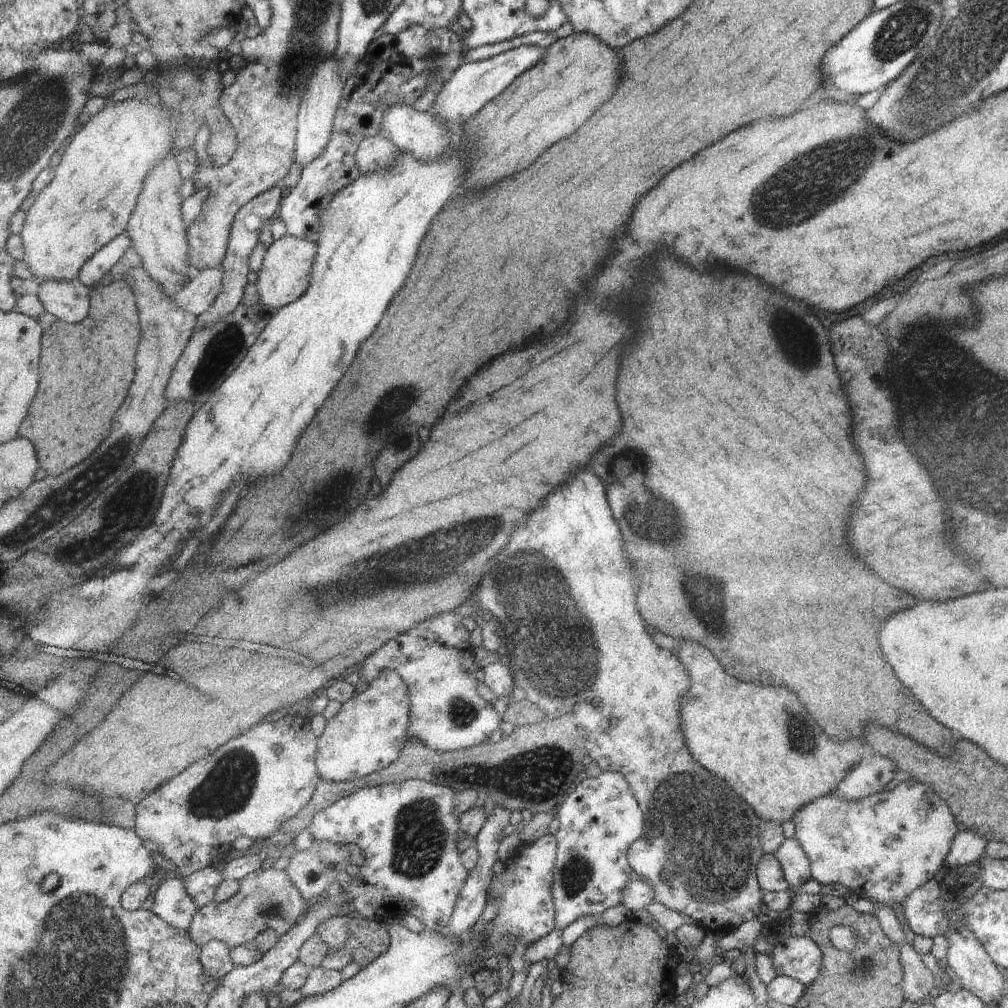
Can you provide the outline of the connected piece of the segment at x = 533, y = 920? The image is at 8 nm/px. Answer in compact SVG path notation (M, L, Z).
M546 834L534 843L524 842L514 858L504 862L504 872L495 877L489 900L498 906L498 917L503 918L502 908L509 910L509 932L523 938L527 944L535 944L543 936L549 936L555 928L556 906L552 895L554 868L558 857L556 835Z

